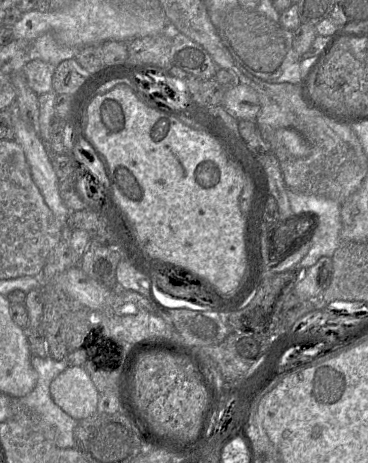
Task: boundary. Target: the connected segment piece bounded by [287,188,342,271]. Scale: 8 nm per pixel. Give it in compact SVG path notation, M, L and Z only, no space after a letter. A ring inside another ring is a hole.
M289 188L287 196L293 214L312 222L309 230L300 236L311 236L311 248L295 269L305 271L321 257L332 257L341 245L341 204L322 195L291 191Z

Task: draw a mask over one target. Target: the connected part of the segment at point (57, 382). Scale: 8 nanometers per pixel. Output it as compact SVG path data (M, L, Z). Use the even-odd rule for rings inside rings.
M68 366L50 384L54 403L80 421L97 412L99 392L83 366Z

